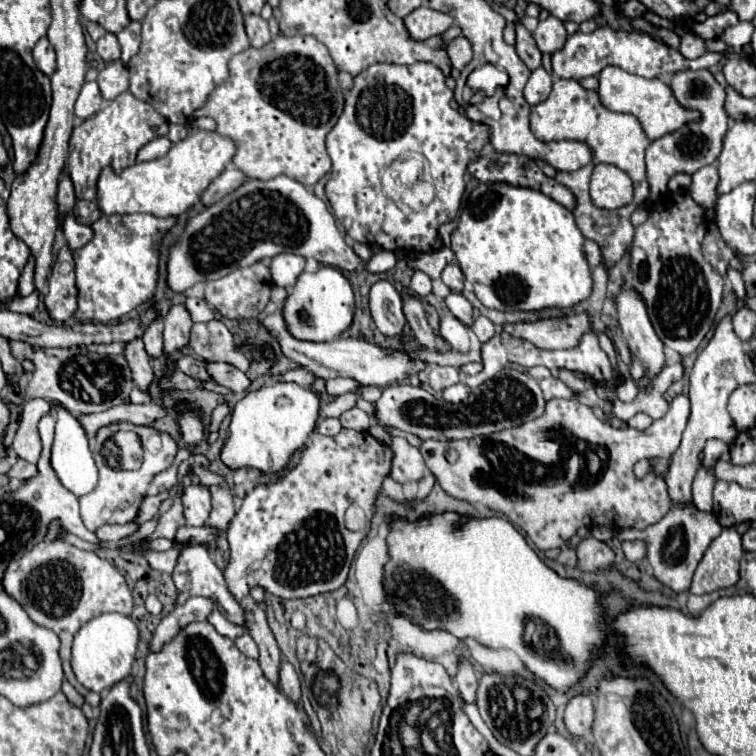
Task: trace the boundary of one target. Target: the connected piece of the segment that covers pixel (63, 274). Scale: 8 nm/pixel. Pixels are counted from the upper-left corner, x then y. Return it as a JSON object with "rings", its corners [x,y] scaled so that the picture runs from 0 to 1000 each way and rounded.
{"rings":[[[73,349],[65,365],[65,386],[60,392],[60,405],[73,426],[91,423],[102,410],[102,381],[99,360],[91,352]]]}

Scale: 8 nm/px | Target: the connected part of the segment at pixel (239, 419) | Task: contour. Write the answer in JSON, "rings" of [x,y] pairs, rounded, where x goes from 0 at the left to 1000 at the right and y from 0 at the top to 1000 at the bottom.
{"rings":[[[364,505],[327,519],[308,540],[303,582],[292,595],[292,608],[308,619],[340,619],[351,627],[372,622],[385,601],[403,587],[422,550],[422,524],[388,505]]]}

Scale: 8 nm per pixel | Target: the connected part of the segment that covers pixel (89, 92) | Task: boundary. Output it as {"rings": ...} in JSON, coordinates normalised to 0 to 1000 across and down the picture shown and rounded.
{"rings":[[[112,108],[99,135],[99,153],[112,159],[123,153],[123,148],[131,148],[134,140],[136,140],[136,130],[134,130],[131,114],[126,108]]]}

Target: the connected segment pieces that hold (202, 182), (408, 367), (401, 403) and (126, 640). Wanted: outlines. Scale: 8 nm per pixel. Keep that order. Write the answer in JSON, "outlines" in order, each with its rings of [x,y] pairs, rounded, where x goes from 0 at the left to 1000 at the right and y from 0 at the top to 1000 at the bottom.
{"outlines":[[[[261,172],[245,185],[229,190],[216,209],[176,217],[157,230],[144,220],[136,222],[128,241],[128,272],[136,283],[197,280],[208,288],[237,286],[263,267],[263,257],[298,225],[308,204],[311,193],[303,183],[290,180],[287,175]]],[[[372,407],[356,415],[348,426],[351,437],[366,450],[372,458],[374,471],[396,481],[398,487],[406,487],[409,492],[417,495],[417,500],[435,503],[435,500],[467,500],[478,511],[499,511],[507,513],[522,503],[533,503],[549,492],[554,492],[562,481],[554,476],[544,476],[538,468],[525,466],[525,463],[512,463],[504,460],[493,452],[472,450],[472,447],[443,447],[435,452],[406,452],[406,450],[393,450],[385,444],[385,439],[377,434],[377,421],[372,418]]],[[[687,487],[663,489],[652,503],[636,508],[623,519],[615,534],[594,534],[581,524],[567,521],[565,516],[544,508],[520,508],[507,513],[507,524],[499,529],[499,553],[504,563],[528,566],[554,577],[557,582],[604,582],[604,579],[628,579],[647,577],[663,569],[684,566],[694,556],[708,556],[721,545],[721,526],[708,500],[697,497]]],[[[134,812],[107,828],[97,847],[97,868],[94,884],[102,899],[123,915],[144,913],[152,902],[168,897],[173,892],[173,881],[181,862],[184,836],[179,823],[163,812]]]]}

